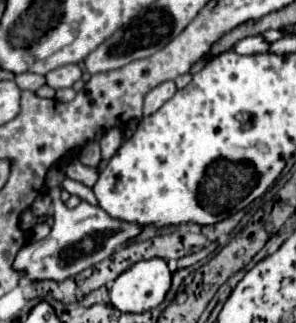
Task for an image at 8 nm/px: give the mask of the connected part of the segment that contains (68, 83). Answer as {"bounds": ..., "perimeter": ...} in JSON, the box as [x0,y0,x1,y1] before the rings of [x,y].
{"bounds":[46,65,82,89],"perimeter":[[[62,65],[46,75],[46,83],[54,89],[62,89],[62,87],[72,87],[80,77],[82,71],[78,65]]]}

